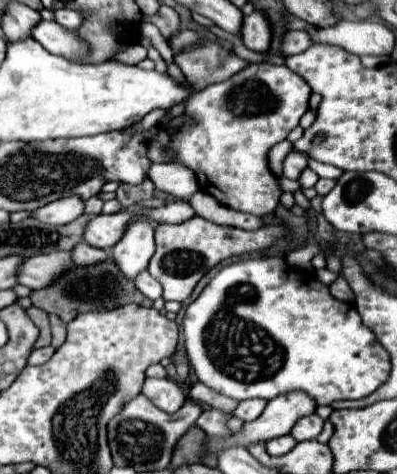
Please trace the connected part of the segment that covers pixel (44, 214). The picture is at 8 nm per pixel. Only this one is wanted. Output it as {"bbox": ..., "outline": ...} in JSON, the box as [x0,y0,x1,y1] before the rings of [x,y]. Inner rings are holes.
{"bbox":[34,197,84,225],"outline":[[[62,197],[44,205],[42,209],[34,211],[34,217],[42,223],[50,225],[64,225],[78,219],[84,213],[84,199],[82,197]]]}

